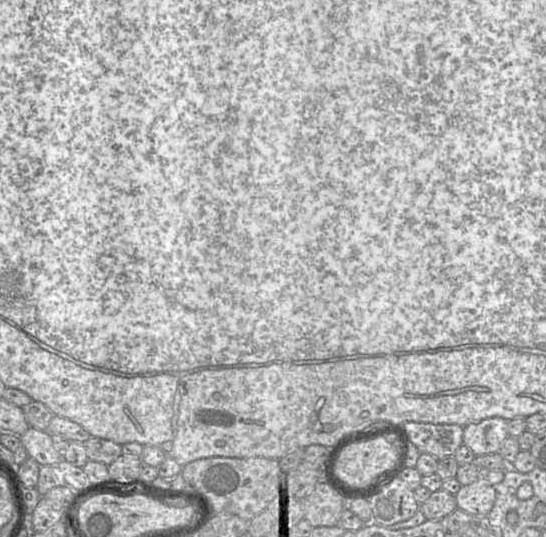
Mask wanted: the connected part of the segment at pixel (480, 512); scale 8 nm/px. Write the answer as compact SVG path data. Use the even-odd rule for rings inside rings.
M483 479L462 486L455 495L457 509L474 516L487 517L492 510L496 491L493 485Z

